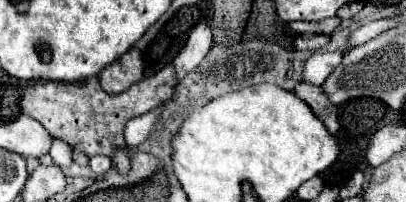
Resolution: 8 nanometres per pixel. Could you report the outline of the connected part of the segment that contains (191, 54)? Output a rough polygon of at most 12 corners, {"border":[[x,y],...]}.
{"border":[[198,21],[174,59],[178,81],[206,57],[212,27]]}

